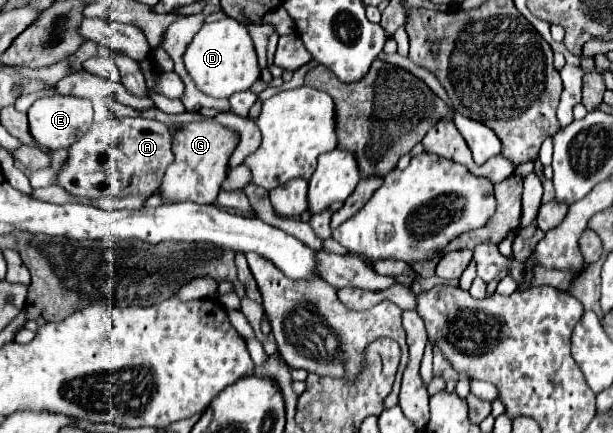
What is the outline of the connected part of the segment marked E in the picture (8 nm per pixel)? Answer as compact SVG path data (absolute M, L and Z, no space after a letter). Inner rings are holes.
M49 96L49 98L39 98L31 108L29 108L29 128L31 136L35 142L49 150L57 148L69 148L77 138L83 138L83 134L89 130L93 124L93 104L91 100L77 98L77 96Z

